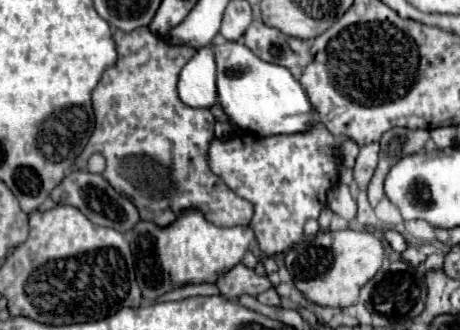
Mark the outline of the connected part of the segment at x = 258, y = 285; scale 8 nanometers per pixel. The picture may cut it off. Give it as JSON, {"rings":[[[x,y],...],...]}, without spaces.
{"rings":[[[236,264],[228,274],[222,274],[216,280],[216,286],[220,290],[220,296],[226,300],[238,300],[240,296],[258,296],[260,292],[272,288],[270,280],[266,276],[256,276],[254,270],[246,268],[244,264]]]}

